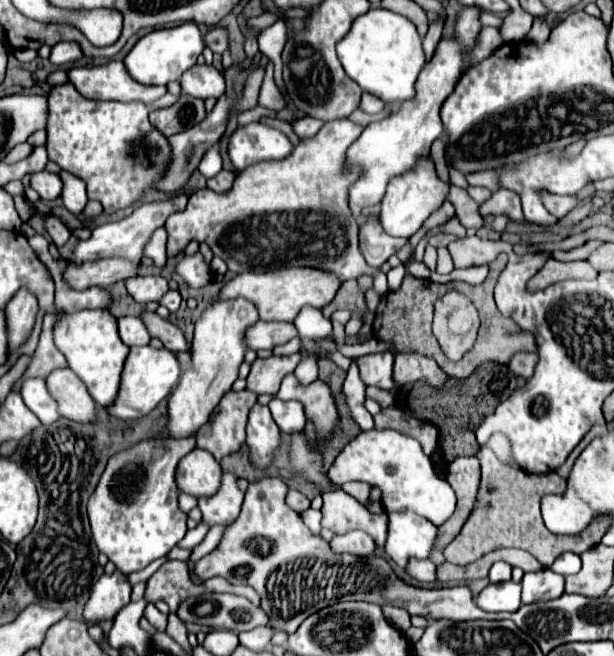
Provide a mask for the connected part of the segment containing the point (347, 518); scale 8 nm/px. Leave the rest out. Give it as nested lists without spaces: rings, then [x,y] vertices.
[[[337,489],[323,493],[321,513],[323,513],[321,525],[325,529],[331,529],[335,535],[347,533],[351,529],[361,529],[373,538],[379,551],[383,549],[387,538],[386,512],[380,515],[373,514],[355,497],[351,497],[343,489]]]

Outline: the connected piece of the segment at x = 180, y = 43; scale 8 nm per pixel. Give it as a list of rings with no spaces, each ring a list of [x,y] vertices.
[[[183,23],[169,29],[157,29],[143,35],[133,49],[123,59],[127,73],[143,85],[167,85],[169,81],[179,81],[181,75],[195,65],[197,57],[203,53],[203,35],[195,23]]]

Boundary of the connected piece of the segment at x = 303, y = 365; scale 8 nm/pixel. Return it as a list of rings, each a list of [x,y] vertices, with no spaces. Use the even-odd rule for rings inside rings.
[[[301,349],[299,353],[301,353],[301,361],[299,361],[299,367],[295,369],[295,373],[297,373],[297,379],[307,385],[317,379],[317,371],[319,371],[317,355],[307,355],[305,349]]]

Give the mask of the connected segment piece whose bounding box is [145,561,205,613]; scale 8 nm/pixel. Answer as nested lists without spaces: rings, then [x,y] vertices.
[[[165,561],[157,573],[147,581],[145,599],[149,603],[167,601],[169,609],[175,613],[183,599],[205,593],[203,585],[195,585],[189,575],[185,561]]]

